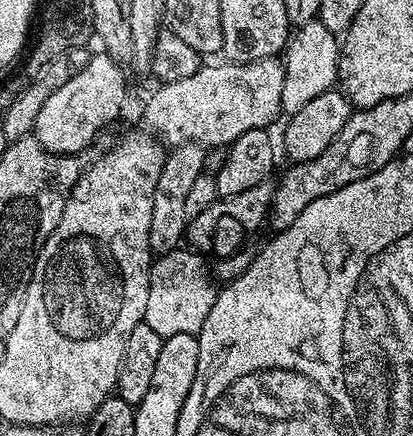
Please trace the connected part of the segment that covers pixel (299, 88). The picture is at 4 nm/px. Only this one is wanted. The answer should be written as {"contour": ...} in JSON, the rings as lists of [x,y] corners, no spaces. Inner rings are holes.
{"contour":[[[318,19],[299,26],[289,38],[282,55],[284,79],[281,110],[294,114],[301,110],[315,95],[324,94],[339,80],[339,46],[337,34],[332,33]]]}

